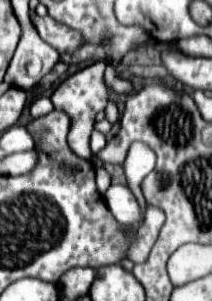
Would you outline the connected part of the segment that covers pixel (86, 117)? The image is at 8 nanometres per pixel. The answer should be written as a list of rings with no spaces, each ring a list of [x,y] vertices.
[[[95,62],[79,72],[75,72],[73,76],[69,76],[63,84],[55,89],[51,96],[54,108],[69,114],[69,118],[71,118],[71,130],[69,130],[67,142],[69,142],[71,150],[81,158],[93,156],[93,152],[89,148],[89,136],[93,132],[97,112],[105,110],[107,100],[109,100],[109,90],[107,90],[107,84],[103,80],[103,72],[105,72],[105,62]]]

